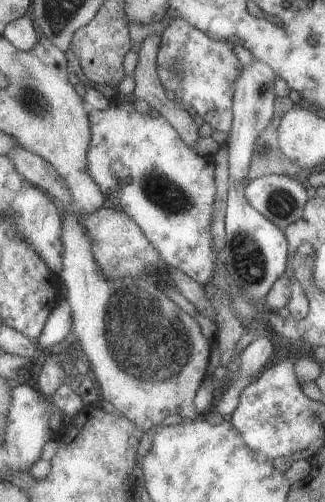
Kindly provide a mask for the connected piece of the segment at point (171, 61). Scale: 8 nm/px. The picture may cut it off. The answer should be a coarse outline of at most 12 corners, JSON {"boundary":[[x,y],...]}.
{"boundary":[[182,17],[155,56],[164,90],[211,130],[233,119],[240,62],[231,42]]}

